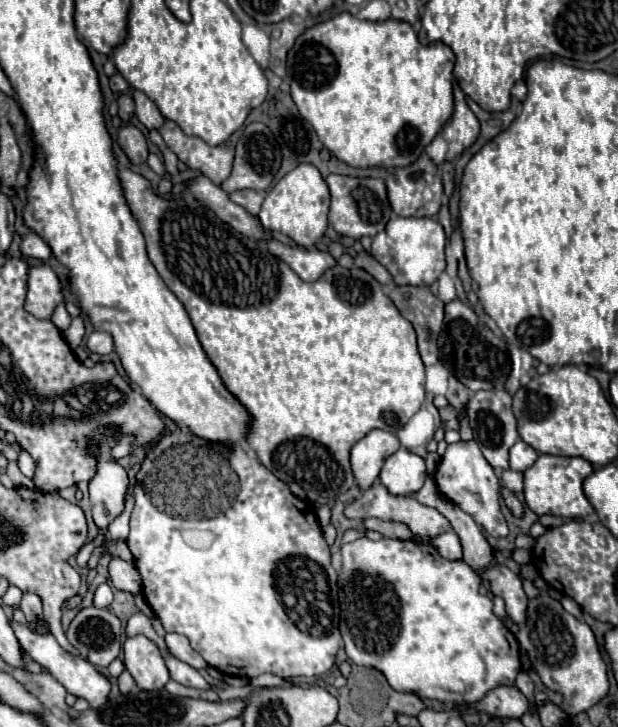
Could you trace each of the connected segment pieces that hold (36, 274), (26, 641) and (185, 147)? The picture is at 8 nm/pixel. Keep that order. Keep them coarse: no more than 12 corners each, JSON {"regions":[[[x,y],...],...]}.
{"regions":[[[48,264],[28,266],[24,308],[48,320],[62,282]],[[10,622],[20,650],[92,708],[110,682],[56,638]],[[172,120],[158,128],[166,146],[220,186],[234,148],[208,146]]]}

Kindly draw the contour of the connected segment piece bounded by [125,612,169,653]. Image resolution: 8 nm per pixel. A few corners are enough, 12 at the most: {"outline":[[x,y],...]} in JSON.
{"outline":[[132,615],[125,629],[127,637],[143,634],[168,653],[164,639],[152,626],[152,616]]}

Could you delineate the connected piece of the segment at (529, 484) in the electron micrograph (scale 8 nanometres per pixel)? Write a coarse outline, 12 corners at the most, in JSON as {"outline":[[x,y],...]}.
{"outline":[[540,454],[524,472],[538,516],[594,514],[582,492],[584,458]]}

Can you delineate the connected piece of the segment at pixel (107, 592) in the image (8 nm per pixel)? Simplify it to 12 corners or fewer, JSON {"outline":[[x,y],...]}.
{"outline":[[100,584],[94,592],[94,606],[108,608],[112,604],[112,588]]}

